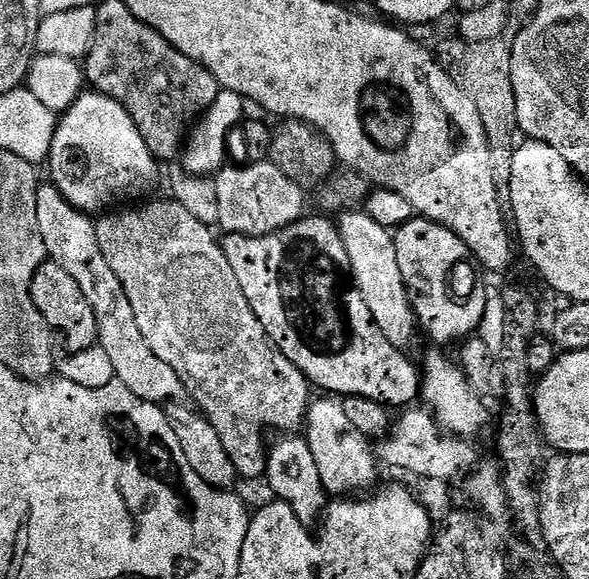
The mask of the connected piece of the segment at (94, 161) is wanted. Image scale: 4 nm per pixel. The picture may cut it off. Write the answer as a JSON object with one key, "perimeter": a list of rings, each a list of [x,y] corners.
{"perimeter":[[[84,92],[58,119],[49,159],[50,181],[68,202],[72,202],[81,211],[96,212],[95,210],[117,201],[118,198],[127,198],[130,194],[139,194],[142,190],[149,189],[155,182],[155,165],[157,159],[145,144],[137,124],[126,108],[109,96],[98,92]]]}

